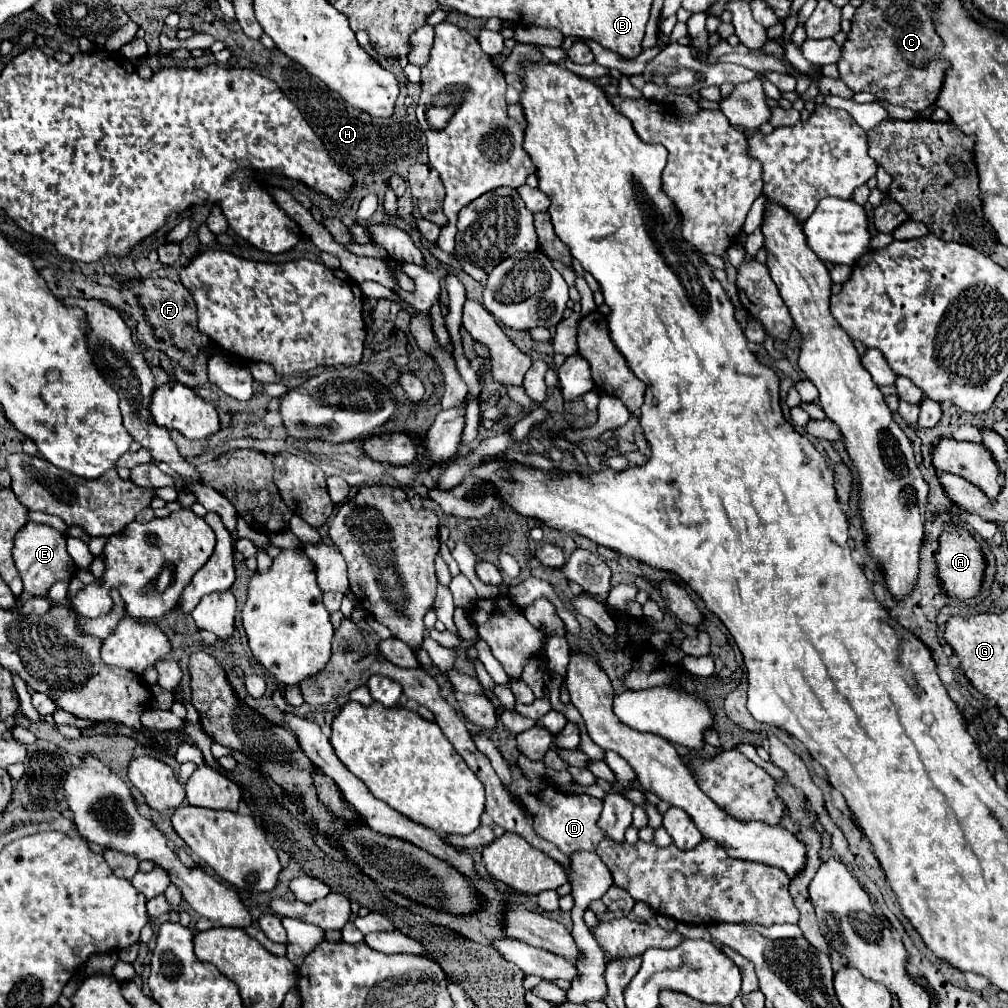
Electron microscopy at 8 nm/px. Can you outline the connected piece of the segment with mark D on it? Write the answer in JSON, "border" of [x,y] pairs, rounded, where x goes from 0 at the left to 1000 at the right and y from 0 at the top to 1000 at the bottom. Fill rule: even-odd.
{"border":[[[508,757],[508,769],[510,769],[510,775],[506,779],[506,787],[514,791],[530,811],[532,826],[538,832],[550,836],[558,846],[567,848],[569,844],[589,844],[591,838],[599,832],[599,826],[591,822],[591,814],[599,801],[597,793],[585,791],[585,789],[557,786],[546,777],[538,777],[538,773],[522,773],[516,767],[512,757]]]}

